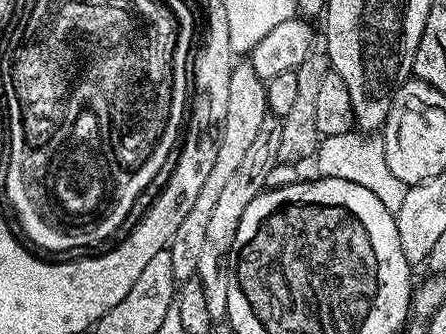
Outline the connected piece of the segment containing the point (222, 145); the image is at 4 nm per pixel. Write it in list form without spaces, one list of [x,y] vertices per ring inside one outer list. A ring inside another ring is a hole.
[[[243,58],[240,62],[232,63],[229,74],[229,98],[225,106],[225,118],[221,125],[221,131],[217,139],[217,162],[213,162],[213,170],[209,170],[205,177],[201,190],[197,193],[197,199],[193,201],[193,207],[189,214],[177,226],[177,234],[173,234],[169,245],[169,259],[173,262],[173,274],[176,281],[192,279],[197,273],[197,261],[201,258],[201,249],[205,243],[205,233],[209,227],[209,217],[213,215],[213,209],[221,195],[221,189],[227,185],[229,177],[237,170],[237,165],[245,159],[245,153],[249,151],[249,145],[261,134],[261,122],[269,114],[267,111],[267,86],[265,81],[258,76],[251,65],[250,59]]]

